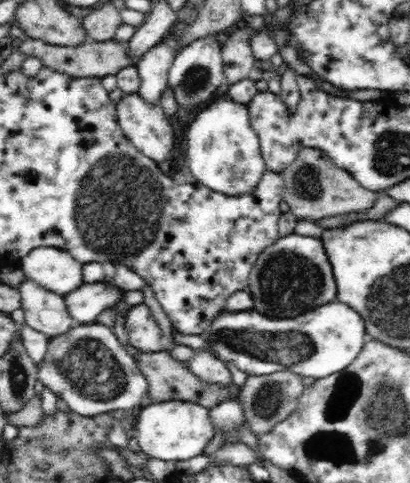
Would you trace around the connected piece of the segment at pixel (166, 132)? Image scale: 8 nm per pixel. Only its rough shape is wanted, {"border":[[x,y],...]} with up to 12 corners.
{"border":[[138,94],[117,103],[125,136],[157,165],[175,149],[171,117]]}

